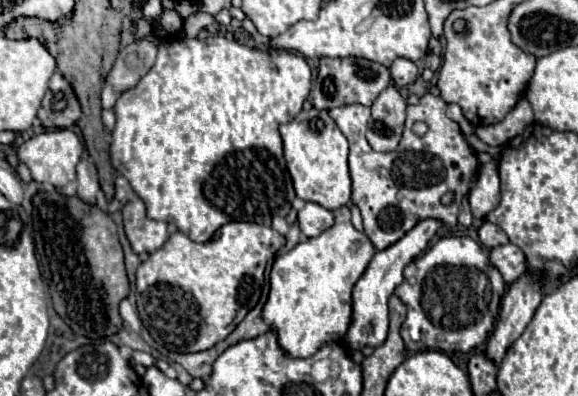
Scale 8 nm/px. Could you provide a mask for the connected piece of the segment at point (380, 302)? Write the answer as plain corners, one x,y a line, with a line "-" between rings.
424,218
420,220
406,236
402,236
398,242
388,246
382,252
376,252
372,262
368,264
362,278
356,282
352,292
352,326
348,330
348,344
354,350
362,350
364,346
380,346
386,340
388,334
388,298
394,292
394,288
402,282
402,270
406,264
410,264
418,254
422,254
430,242
430,238
436,234
436,230
442,226
440,220

